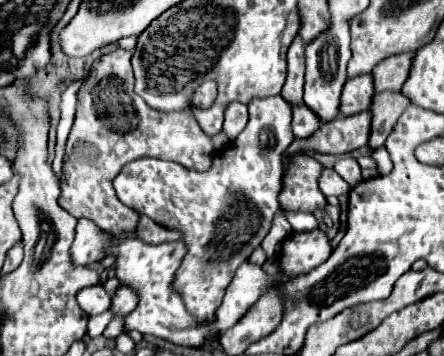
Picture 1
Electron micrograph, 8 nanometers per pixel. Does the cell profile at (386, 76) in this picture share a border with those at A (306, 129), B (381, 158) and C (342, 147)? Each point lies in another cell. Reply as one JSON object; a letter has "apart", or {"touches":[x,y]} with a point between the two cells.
{"A":"apart","B":"apart","C":"apart"}

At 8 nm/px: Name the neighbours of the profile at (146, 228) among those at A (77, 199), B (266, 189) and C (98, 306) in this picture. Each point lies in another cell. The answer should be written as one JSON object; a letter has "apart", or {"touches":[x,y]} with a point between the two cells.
{"A":{"touches":[137,223]},"B":{"touches":[164,225]},"C":"apart"}

